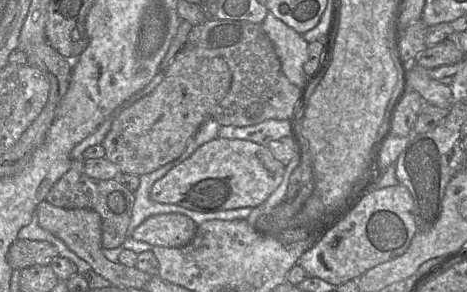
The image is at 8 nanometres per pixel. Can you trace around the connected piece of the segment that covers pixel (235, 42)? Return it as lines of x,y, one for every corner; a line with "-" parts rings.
209,18
193,26
184,47
222,58
231,71
232,82
227,95
212,108
211,118
221,126
245,127
268,119
288,120
300,98
302,84
298,87
284,75
273,43
261,24

